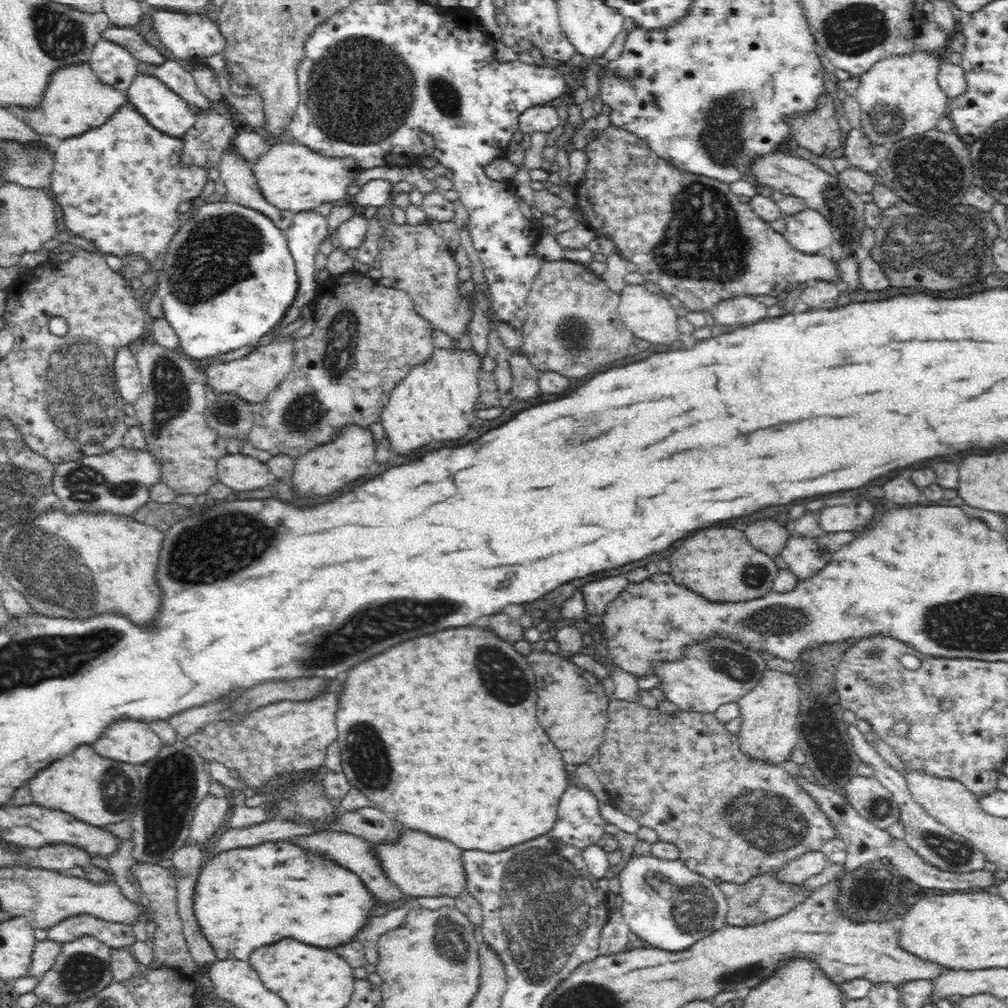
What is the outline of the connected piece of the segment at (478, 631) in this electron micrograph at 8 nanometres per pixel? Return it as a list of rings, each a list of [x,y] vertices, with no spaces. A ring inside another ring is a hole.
[[[486,624],[480,628],[452,628],[396,644],[380,656],[364,660],[356,668],[352,668],[346,676],[344,686],[337,693],[335,723],[339,734],[337,742],[341,749],[344,775],[352,787],[367,797],[371,806],[394,814],[406,828],[417,828],[432,836],[448,840],[462,851],[501,852],[542,836],[556,822],[558,803],[572,777],[570,774],[566,776],[560,749],[550,742],[548,734],[544,734],[544,728],[538,722],[536,702],[539,700],[540,692],[536,694],[536,686],[537,678],[527,657],[515,651],[511,642],[502,640]]]

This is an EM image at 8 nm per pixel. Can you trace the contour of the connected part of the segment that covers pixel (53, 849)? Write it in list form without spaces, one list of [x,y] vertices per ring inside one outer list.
[[[56,844],[56,846],[48,845],[38,848],[36,856],[38,857],[38,867],[53,871],[68,870],[74,866],[84,868],[84,866],[90,865],[89,855],[70,844]]]

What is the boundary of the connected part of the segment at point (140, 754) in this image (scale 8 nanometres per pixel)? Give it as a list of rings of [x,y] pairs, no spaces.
[[[126,720],[116,728],[108,728],[94,748],[100,756],[136,766],[156,758],[164,744],[148,724]]]

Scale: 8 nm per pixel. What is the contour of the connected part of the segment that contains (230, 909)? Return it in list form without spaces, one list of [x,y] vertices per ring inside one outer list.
[[[268,841],[252,847],[241,847],[228,850],[227,852],[214,855],[211,859],[208,859],[204,866],[200,869],[200,876],[196,885],[194,893],[194,912],[198,922],[200,923],[204,936],[208,938],[210,944],[214,947],[214,952],[220,960],[236,959],[236,960],[248,960],[248,956],[258,950],[260,946],[266,946],[266,944],[274,944],[282,938],[296,938],[298,942],[304,942],[304,944],[312,944],[312,946],[324,946],[324,948],[332,948],[332,946],[340,946],[340,944],[348,944],[354,940],[354,936],[368,924],[368,920],[372,918],[372,912],[376,908],[376,902],[372,898],[372,894],[366,890],[364,882],[356,876],[356,872],[350,872],[338,864],[332,864],[332,860],[324,858],[328,854],[320,853],[319,850],[314,850],[316,854],[310,854],[306,850],[312,850],[305,848],[305,846],[294,845],[293,843],[286,841]]]

